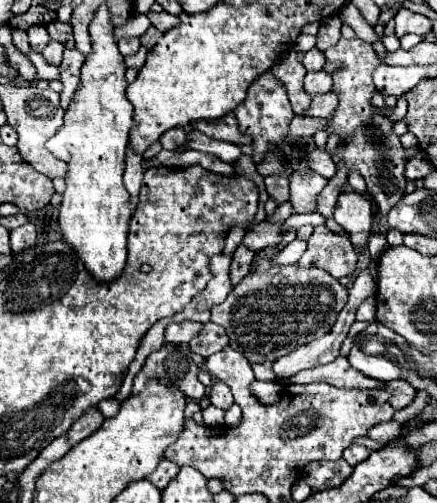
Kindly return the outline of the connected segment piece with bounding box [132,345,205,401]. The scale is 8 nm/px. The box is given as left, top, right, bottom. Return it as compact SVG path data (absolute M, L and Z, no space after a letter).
M163 345L151 353L143 370L135 376L132 395L139 394L149 379L169 389L179 389L191 401L199 401L205 395L205 387L197 379L197 373L199 367L191 359L189 345Z

